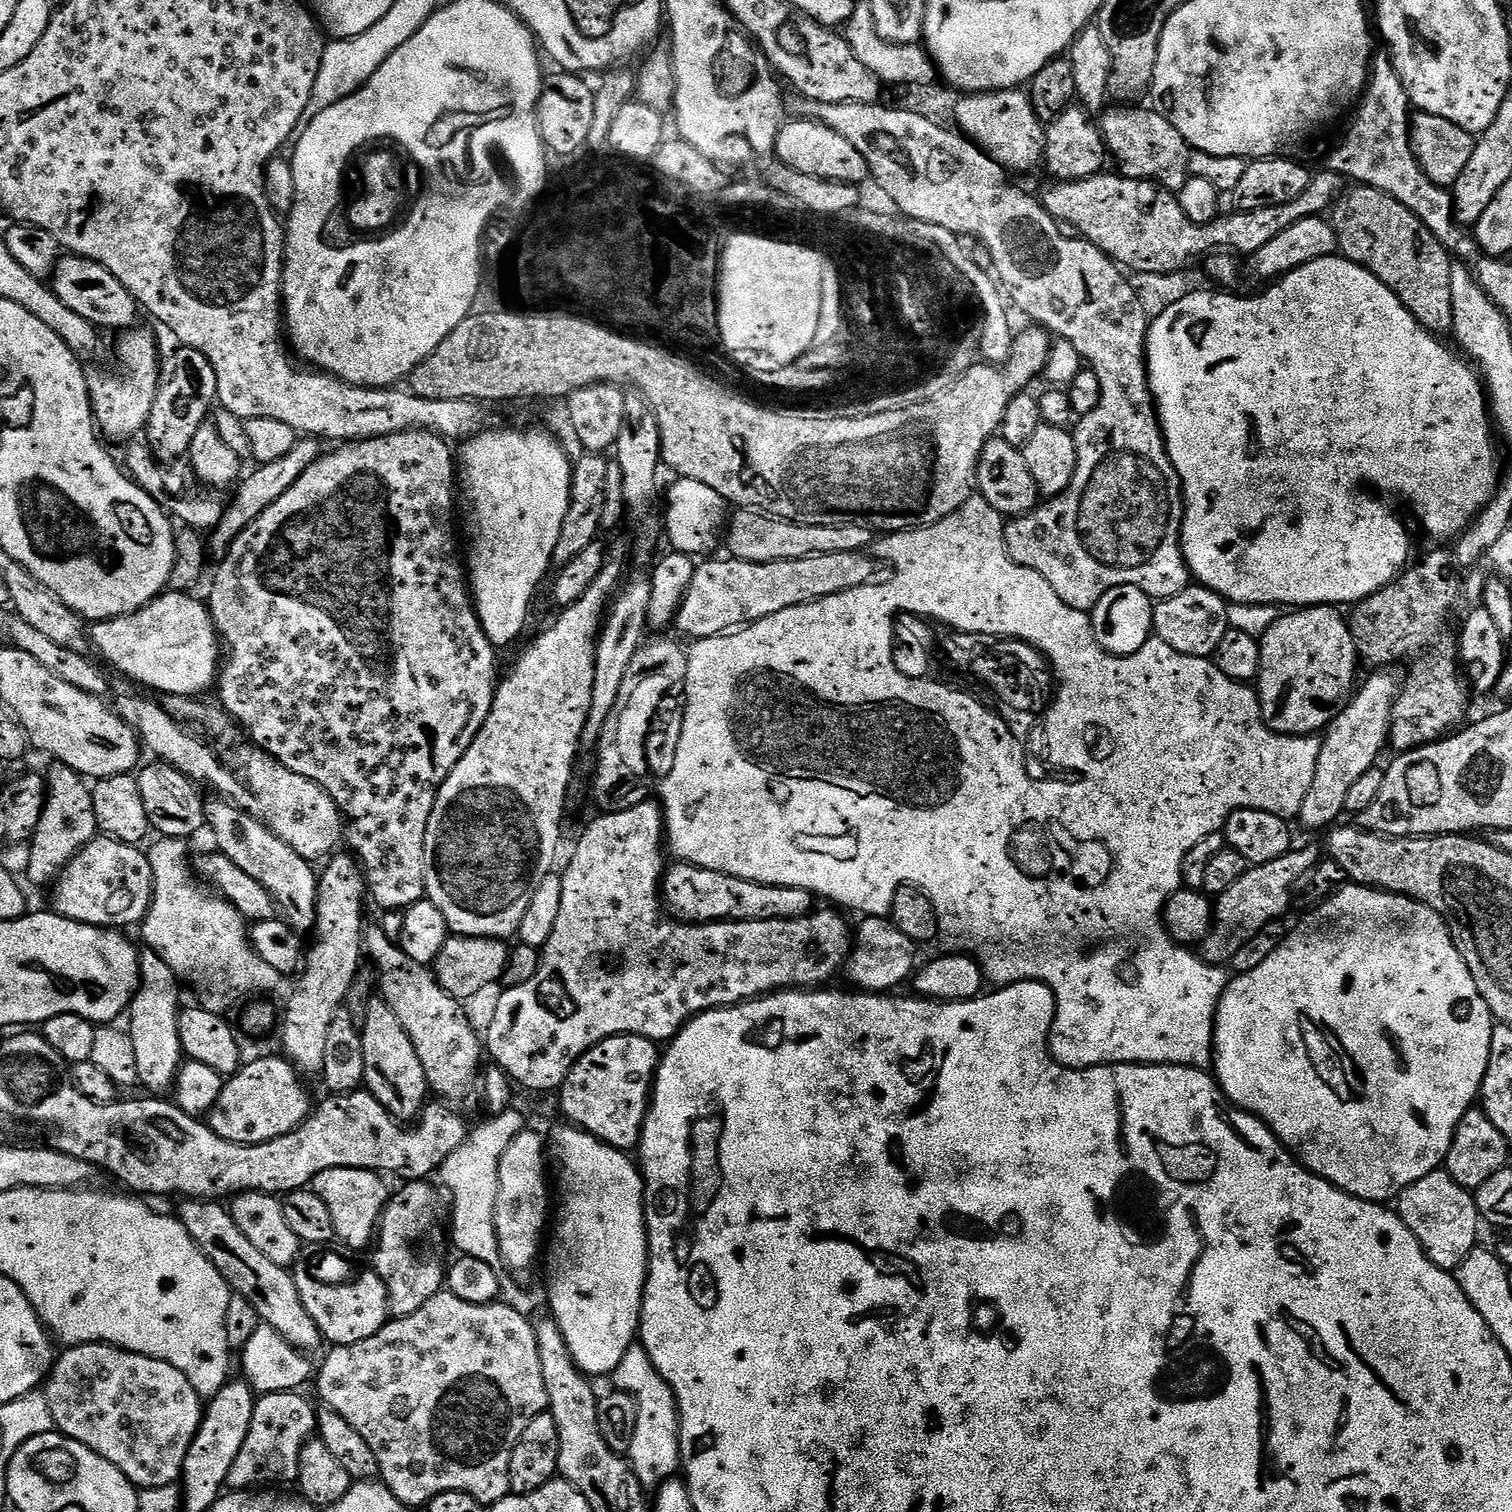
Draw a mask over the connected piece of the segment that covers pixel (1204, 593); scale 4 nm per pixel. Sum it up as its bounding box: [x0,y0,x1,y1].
[1152,586,1229,657]

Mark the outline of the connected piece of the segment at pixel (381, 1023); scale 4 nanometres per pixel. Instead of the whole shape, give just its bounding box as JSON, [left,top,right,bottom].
[360,998,430,1122]

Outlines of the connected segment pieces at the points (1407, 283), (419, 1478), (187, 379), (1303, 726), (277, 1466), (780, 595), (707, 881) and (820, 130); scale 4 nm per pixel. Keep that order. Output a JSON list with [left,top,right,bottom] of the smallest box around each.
[[1330,186,1454,337],[314,1290,549,1509],[146,346,218,462],[1258,606,1358,738],[227,1391,317,1490],[674,551,893,641],[662,862,814,924],[775,118,870,186]]

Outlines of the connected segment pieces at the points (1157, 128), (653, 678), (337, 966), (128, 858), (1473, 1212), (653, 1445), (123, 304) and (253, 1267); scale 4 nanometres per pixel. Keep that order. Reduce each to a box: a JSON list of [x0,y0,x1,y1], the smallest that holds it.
[[1098,106,1190,193],[595,640,688,813],[280,855,366,1075],[50,834,154,930],[1398,1170,1482,1270],[614,1342,681,1490],[50,254,138,330],[178,1200,322,1354]]

